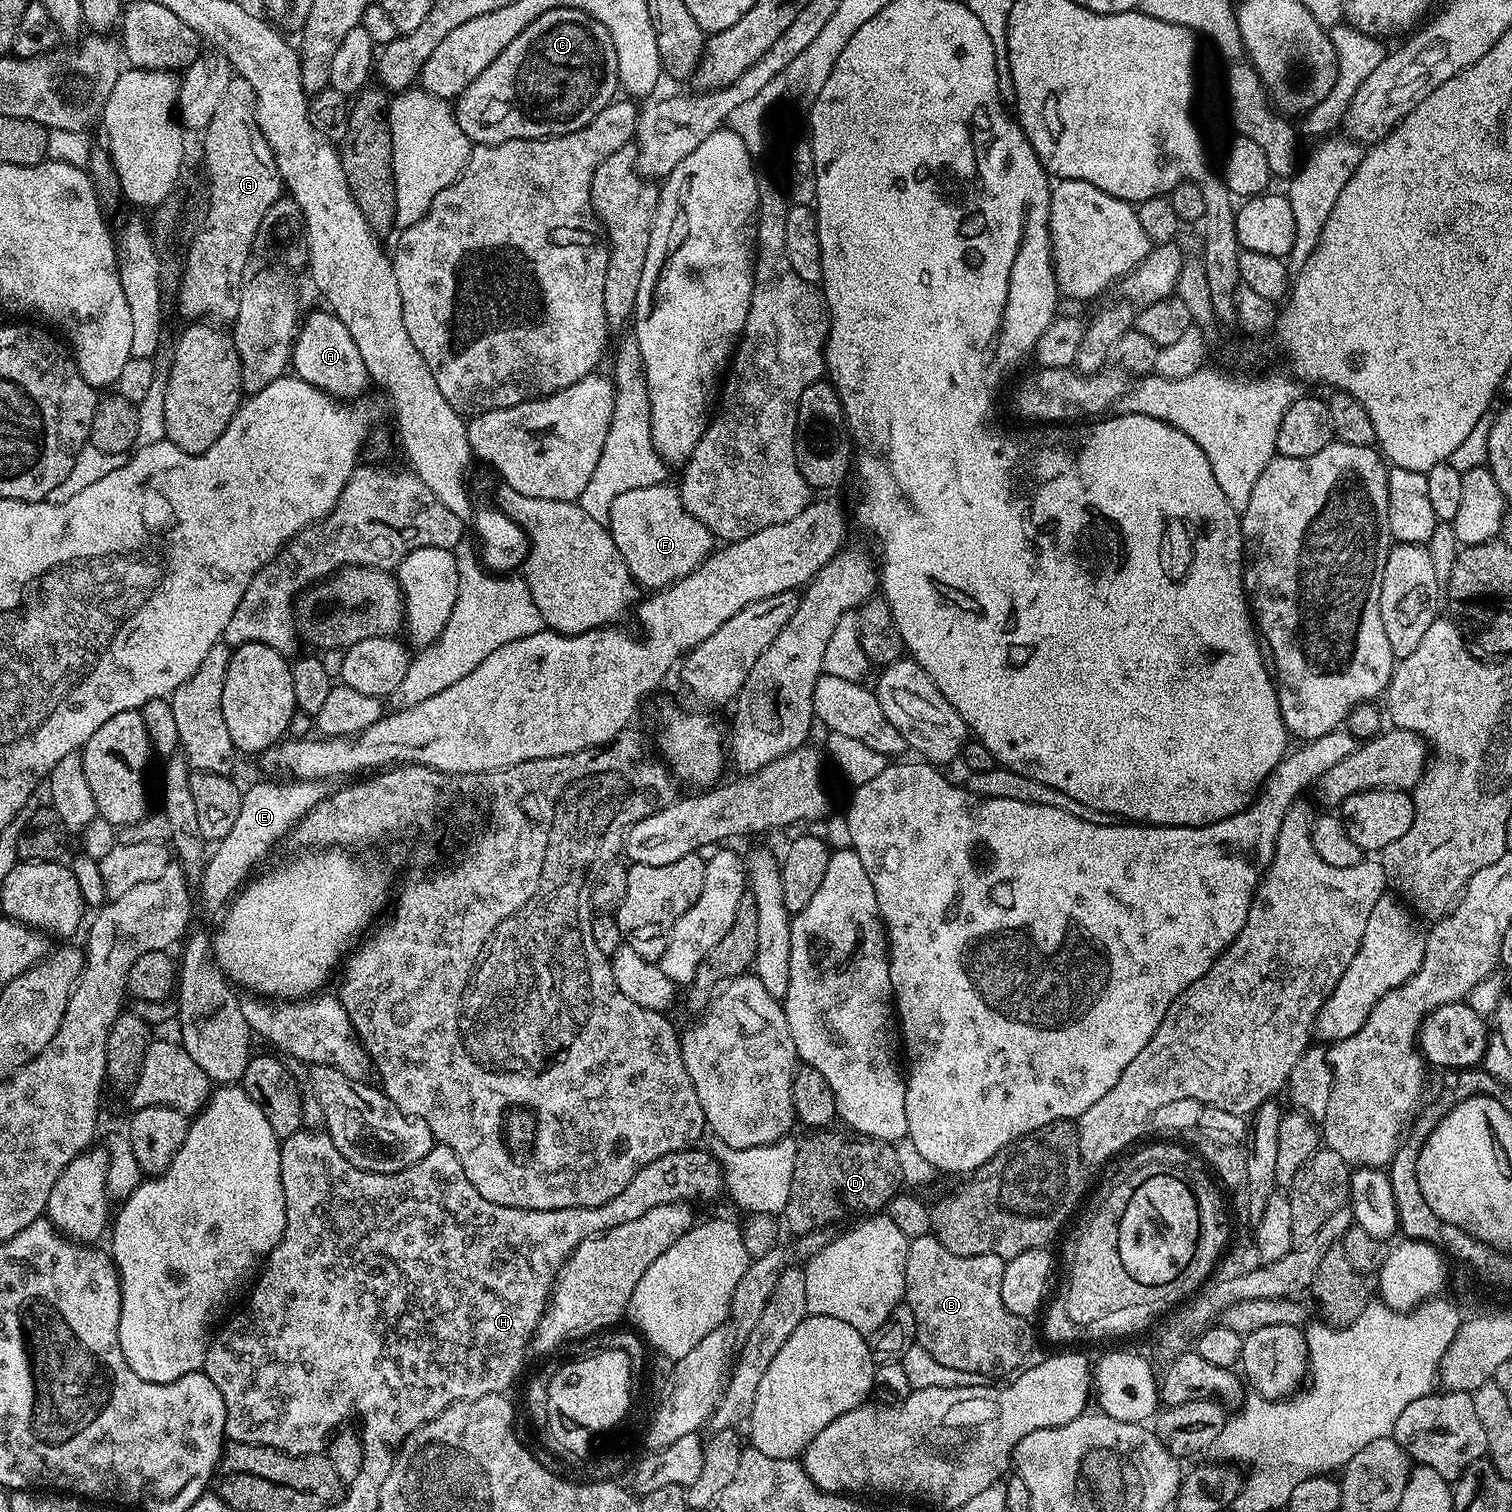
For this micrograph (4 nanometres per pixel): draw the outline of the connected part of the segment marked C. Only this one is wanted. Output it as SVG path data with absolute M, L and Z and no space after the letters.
M551 8L534 22L466 86L462 95L454 101L458 126L472 141L478 144L501 144L511 140L545 140L547 136L570 134L582 130L607 104L617 99L620 88L618 54L610 38L610 30L602 26L590 14L577 8Z

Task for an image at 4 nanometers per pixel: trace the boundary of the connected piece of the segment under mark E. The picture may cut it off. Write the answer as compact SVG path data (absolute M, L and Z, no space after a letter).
M265 780L258 782L241 793L238 817L234 822L233 829L226 834L225 838L217 841L215 852L209 855L200 877L200 900L208 908L223 909L231 901L234 893L249 877L248 873L270 850L270 848L282 837L287 837L289 832L295 828L297 822L312 810L314 806L331 795L332 788L327 781L323 780L288 780L280 783L276 780Z

